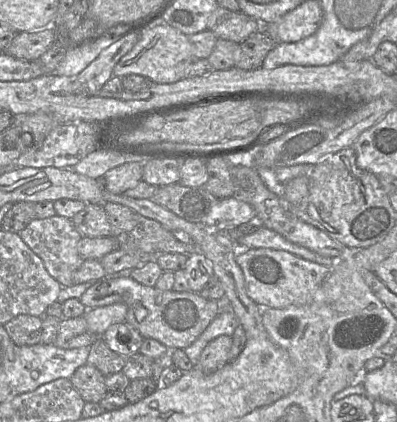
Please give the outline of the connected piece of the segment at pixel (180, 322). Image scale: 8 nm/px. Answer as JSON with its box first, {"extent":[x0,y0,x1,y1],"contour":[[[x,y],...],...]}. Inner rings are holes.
{"extent":[80,276,219,350],"contour":[[[131,276],[97,280],[80,297],[86,309],[124,302],[127,307],[126,321],[143,338],[151,338],[164,344],[169,350],[185,349],[192,344],[219,313],[219,301],[209,300],[198,293],[185,291],[160,291],[140,284]]]}

